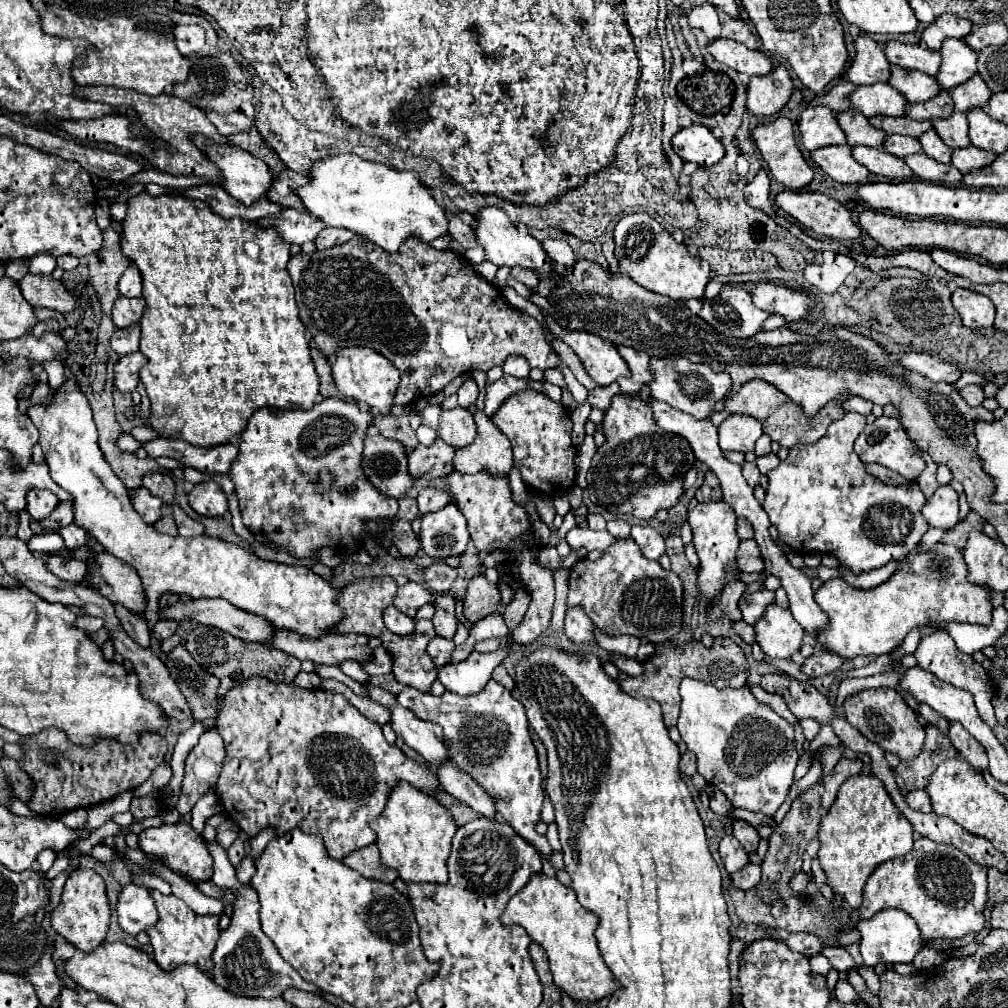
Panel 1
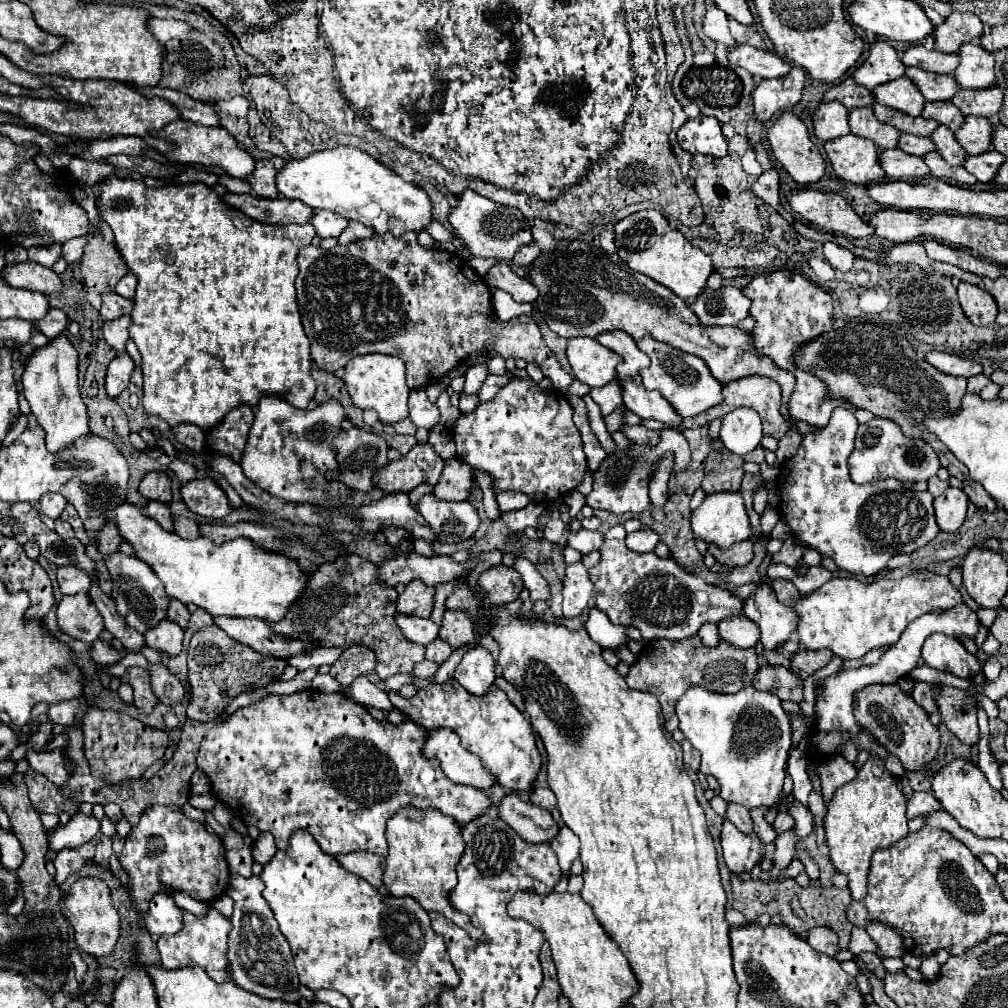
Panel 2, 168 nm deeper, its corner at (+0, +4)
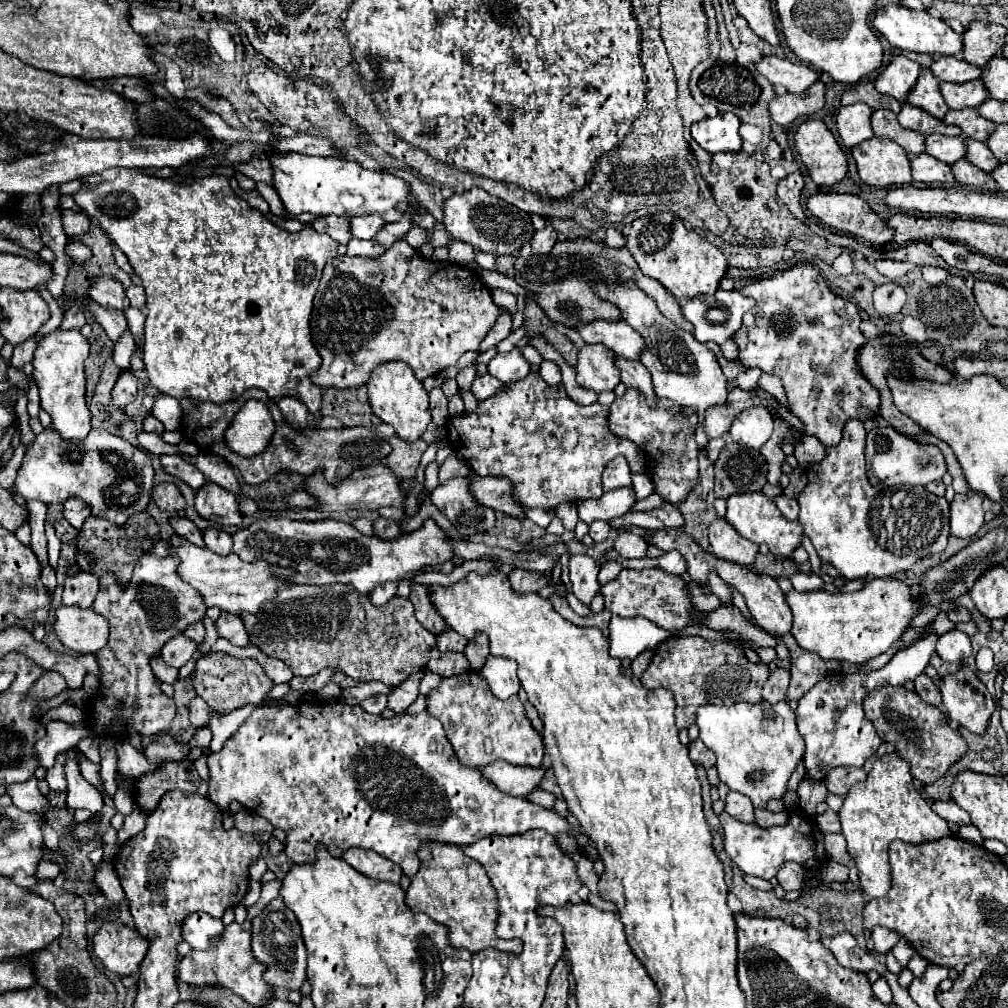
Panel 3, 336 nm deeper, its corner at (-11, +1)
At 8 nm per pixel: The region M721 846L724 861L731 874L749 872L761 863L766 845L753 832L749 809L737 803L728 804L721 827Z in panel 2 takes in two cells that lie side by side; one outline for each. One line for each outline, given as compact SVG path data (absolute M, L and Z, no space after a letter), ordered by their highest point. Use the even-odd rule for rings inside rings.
M737 803L728 804L725 820L729 823L733 823L744 835L750 835L753 832L750 810Z
M725 820L721 827L721 846L729 871L739 875L761 863L766 845L762 844L754 832L744 835L733 823Z

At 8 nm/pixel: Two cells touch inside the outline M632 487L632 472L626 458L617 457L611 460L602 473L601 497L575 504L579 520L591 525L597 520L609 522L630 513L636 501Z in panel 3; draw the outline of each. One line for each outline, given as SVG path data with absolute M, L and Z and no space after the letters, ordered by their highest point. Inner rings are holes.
M617 457L611 460L602 473L602 493L632 487L632 472L626 458Z
M616 489L602 493L599 499L582 500L575 505L579 520L591 525L597 520L609 522L630 513L635 501L633 489Z

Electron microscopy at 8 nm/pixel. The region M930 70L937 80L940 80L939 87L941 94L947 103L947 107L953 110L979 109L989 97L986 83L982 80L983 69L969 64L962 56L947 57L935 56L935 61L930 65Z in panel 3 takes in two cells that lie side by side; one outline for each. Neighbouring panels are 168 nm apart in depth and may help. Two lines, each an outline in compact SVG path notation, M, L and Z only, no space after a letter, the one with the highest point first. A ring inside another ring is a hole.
M935 56L930 70L937 80L963 84L982 77L983 69L969 64L962 56Z
M982 77L963 84L940 81L939 87L947 107L953 110L979 109L990 98Z

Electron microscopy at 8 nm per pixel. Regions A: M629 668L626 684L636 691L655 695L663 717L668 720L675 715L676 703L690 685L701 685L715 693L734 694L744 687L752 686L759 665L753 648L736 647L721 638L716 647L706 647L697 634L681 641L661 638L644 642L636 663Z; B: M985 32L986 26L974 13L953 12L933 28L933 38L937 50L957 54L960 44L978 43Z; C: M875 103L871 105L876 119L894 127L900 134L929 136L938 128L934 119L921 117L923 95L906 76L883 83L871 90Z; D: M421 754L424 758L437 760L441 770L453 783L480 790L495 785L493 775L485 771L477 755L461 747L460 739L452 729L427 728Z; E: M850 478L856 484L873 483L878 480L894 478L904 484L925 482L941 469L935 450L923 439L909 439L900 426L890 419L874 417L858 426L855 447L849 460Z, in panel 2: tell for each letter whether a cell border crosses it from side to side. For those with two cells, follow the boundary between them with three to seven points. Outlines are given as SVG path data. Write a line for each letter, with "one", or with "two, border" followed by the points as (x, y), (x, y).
A: one
B: one
C: two, border (875, 102), (877, 101), (895, 108), (905, 114), (920, 116)
D: one
E: one

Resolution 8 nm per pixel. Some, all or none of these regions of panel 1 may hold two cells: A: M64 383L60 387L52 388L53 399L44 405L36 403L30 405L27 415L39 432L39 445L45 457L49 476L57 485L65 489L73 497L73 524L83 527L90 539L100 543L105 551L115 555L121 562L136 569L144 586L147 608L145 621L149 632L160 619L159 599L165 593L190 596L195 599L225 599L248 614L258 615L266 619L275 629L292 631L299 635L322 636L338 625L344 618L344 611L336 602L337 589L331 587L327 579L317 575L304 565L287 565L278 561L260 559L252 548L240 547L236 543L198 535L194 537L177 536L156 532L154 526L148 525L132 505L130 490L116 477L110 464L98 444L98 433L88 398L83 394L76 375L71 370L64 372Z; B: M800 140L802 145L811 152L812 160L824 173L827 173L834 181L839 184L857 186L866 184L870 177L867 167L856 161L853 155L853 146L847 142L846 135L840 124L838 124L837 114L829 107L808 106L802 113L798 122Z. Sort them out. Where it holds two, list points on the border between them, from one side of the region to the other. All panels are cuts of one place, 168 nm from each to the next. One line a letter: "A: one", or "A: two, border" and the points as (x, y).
A: one
B: two, border (846, 142), (822, 146), (810, 151)

